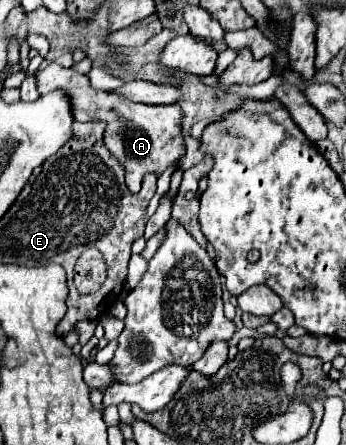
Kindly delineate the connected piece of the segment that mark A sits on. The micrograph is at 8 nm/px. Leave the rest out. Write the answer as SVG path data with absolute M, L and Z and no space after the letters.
M55 62L37 70L35 82L37 82L39 94L47 94L53 90L63 90L65 94L69 94L67 96L69 102L73 106L77 106L77 120L85 122L89 118L97 118L107 124L105 144L111 150L111 154L123 162L123 166L127 170L125 182L131 192L139 192L141 178L147 172L163 174L163 170L167 170L169 164L181 162L181 158L185 154L183 132L181 132L181 116L183 114L177 104L171 104L171 106L135 104L135 102L129 102L117 94L93 90L89 86L89 78L85 74L79 74L71 68L63 68Z

